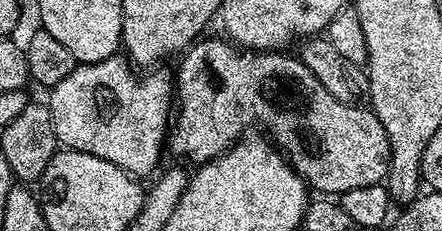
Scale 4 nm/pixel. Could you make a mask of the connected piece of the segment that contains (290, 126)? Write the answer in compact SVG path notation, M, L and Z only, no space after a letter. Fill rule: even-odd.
M207 38L196 41L187 47L185 53L178 59L179 71L173 74L173 117L169 122L169 133L165 143L166 149L171 150L184 163L195 162L194 164L202 164L213 160L217 156L221 156L230 146L244 137L254 126L260 126L262 133L277 147L280 154L291 164L292 170L303 177L303 181L307 183L312 191L318 192L323 196L338 196L349 192L349 188L361 188L362 186L378 186L387 177L387 166L391 162L391 149L389 148L389 136L385 132L385 128L381 124L381 120L377 120L374 110L366 105L350 106L349 104L341 104L341 100L336 100L330 92L325 92L325 88L321 88L317 76L313 76L313 72L309 72L309 68L305 68L305 64L299 61L298 57L292 56L287 52L264 52L261 50L244 50L235 45L230 40L219 38Z

